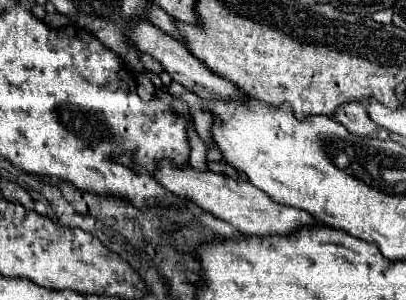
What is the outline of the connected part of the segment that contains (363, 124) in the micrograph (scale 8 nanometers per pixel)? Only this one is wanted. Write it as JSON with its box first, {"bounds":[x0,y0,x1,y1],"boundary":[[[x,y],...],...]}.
{"bounds":[333,102,377,136],"boundary":[[[347,102],[345,106],[339,106],[339,110],[333,114],[333,120],[337,120],[349,132],[359,136],[371,136],[377,130],[365,110],[365,104],[361,102]]]}

